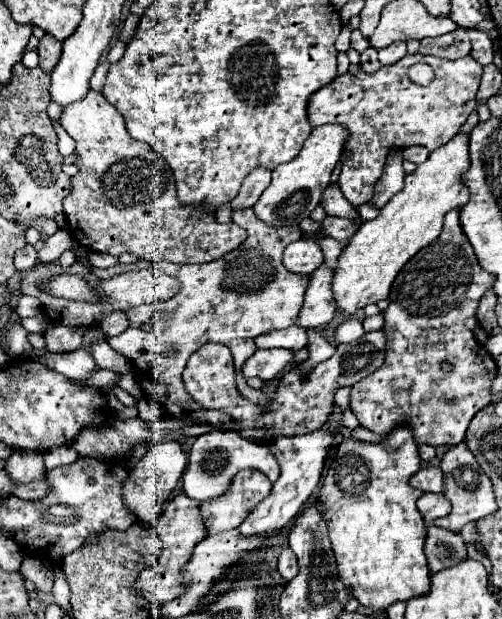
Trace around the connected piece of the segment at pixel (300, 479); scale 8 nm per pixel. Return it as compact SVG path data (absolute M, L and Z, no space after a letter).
M318 428L318 430L314 430L310 434L304 434L304 436L276 438L270 444L270 450L278 458L282 472L280 472L280 478L274 482L270 496L264 498L260 504L256 504L248 512L246 520L238 526L238 530L242 534L256 534L256 536L268 538L268 536L276 534L282 526L286 526L300 512L300 508L304 506L304 502L312 496L312 492L318 486L318 480L320 480L324 464L328 460L330 448L336 446L334 434L336 432L332 428Z

